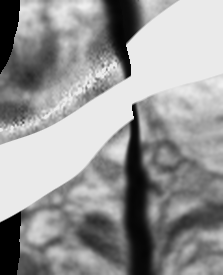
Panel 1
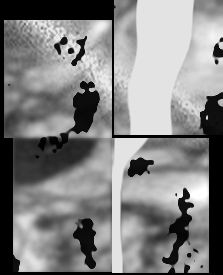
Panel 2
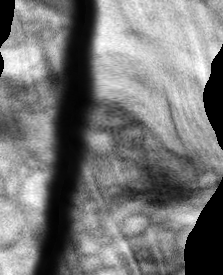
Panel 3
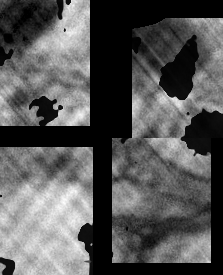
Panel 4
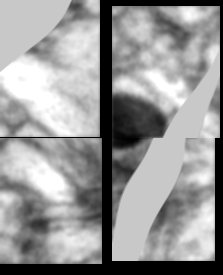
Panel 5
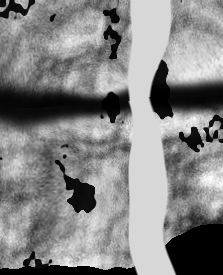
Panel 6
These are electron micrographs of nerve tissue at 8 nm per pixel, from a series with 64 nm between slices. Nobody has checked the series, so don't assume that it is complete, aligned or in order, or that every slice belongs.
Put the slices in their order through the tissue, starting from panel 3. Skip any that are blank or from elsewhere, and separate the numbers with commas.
3, 1, 4, 2, 5, 6

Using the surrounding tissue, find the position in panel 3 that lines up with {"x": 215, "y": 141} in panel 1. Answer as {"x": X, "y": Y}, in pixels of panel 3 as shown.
{"x": 171, "y": 109}

